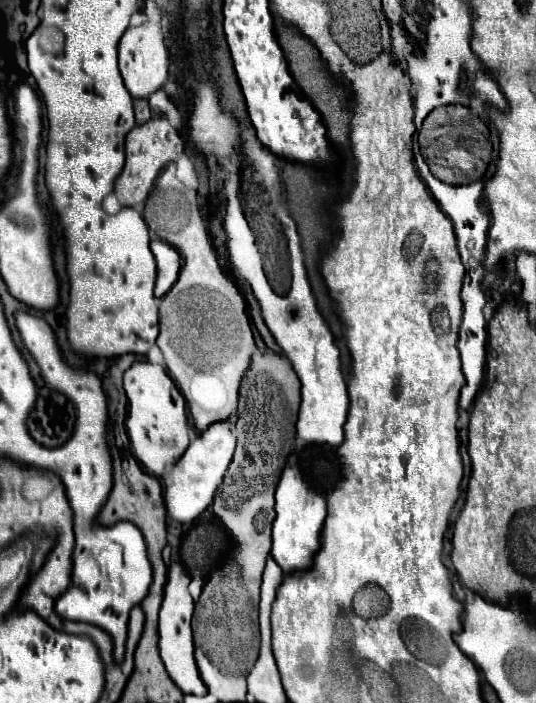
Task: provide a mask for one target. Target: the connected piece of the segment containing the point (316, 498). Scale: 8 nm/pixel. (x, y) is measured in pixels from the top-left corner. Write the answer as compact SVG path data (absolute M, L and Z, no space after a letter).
M287 464L287 468L281 474L275 492L275 512L277 516L273 520L271 532L273 560L277 560L285 576L293 572L307 572L313 566L313 556L317 556L317 552L321 550L321 528L327 516L327 504L325 498L319 492L313 492L309 484L301 478L297 464L293 464L293 468L289 468Z

